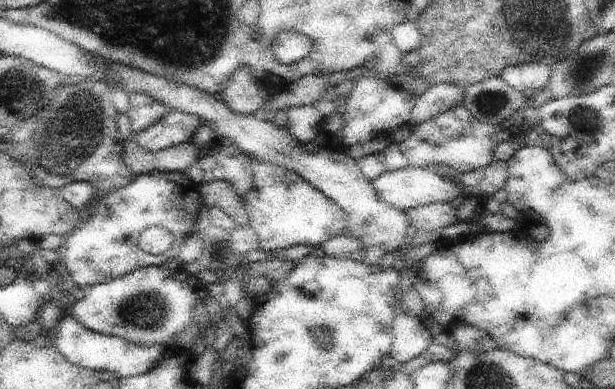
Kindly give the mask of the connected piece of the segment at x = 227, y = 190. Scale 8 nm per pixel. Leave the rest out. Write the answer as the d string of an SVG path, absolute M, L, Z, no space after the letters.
M226 178L201 183L200 193L202 194L203 204L206 200L206 204L210 208L216 206L223 209L237 225L244 225L249 222L244 200Z

